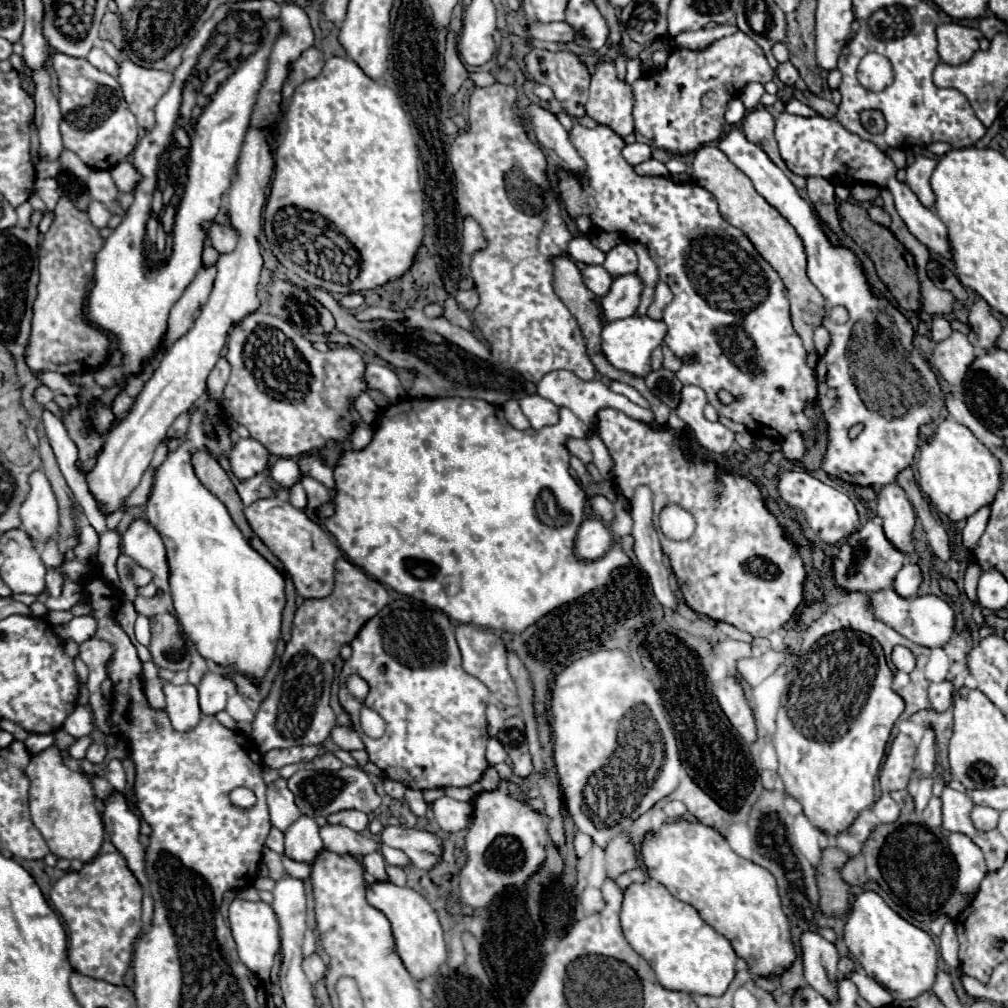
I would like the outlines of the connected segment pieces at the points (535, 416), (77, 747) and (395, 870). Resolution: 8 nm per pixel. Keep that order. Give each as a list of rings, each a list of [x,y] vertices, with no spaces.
[[[538,394],[522,398],[520,408],[526,414],[526,418],[530,420],[530,426],[534,430],[540,430],[542,426],[558,422],[558,408],[550,400],[546,400],[546,398],[538,396]]]
[[[82,736],[82,738],[78,738],[78,740],[70,746],[68,754],[70,754],[72,758],[84,758],[84,754],[86,754],[86,750],[88,750],[88,746],[90,746],[92,742],[94,742],[94,740],[92,740],[90,736]]]
[[[386,866],[386,874],[388,874],[388,878],[390,878],[392,884],[396,884],[396,886],[404,886],[406,884],[406,874],[404,874],[402,868],[398,868],[398,866]]]

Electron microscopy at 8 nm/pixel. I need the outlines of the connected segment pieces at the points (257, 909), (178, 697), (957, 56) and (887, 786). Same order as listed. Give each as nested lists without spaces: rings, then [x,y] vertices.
[[[234,898],[228,908],[228,920],[230,930],[238,946],[240,960],[262,980],[268,980],[270,968],[274,964],[274,956],[280,950],[280,938],[278,938],[278,920],[270,904],[266,902],[248,902],[242,898]]]
[[[170,682],[164,684],[164,696],[166,696],[166,714],[170,716],[170,722],[176,730],[186,732],[192,730],[200,718],[200,706],[198,706],[198,690],[192,684],[174,686]]]
[[[956,22],[950,24],[940,24],[938,30],[938,54],[942,62],[950,66],[958,66],[968,62],[974,52],[978,50],[982,32],[976,28],[968,28]]]
[[[898,734],[892,740],[890,750],[886,754],[886,762],[880,770],[882,792],[906,790],[910,774],[914,770],[914,754],[916,754],[916,746],[910,736]]]

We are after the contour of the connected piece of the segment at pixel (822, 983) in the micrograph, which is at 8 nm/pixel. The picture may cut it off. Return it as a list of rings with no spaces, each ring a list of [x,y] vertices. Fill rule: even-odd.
[[[806,932],[802,934],[800,938],[800,944],[802,944],[802,958],[804,958],[804,978],[808,982],[808,986],[812,986],[818,994],[822,994],[828,1002],[836,1002],[838,1000],[838,994],[836,994],[836,988],[838,988],[838,980],[840,980],[840,974],[838,974],[838,950],[832,942],[824,940],[818,932]]]

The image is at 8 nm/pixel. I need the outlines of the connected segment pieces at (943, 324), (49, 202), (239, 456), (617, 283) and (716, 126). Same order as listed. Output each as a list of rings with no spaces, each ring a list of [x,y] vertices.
[[[936,316],[936,318],[932,318],[932,322],[930,322],[930,332],[932,332],[932,338],[934,338],[936,342],[940,342],[940,340],[944,340],[944,338],[948,338],[948,336],[952,334],[952,328],[950,328],[950,324],[946,322],[946,318]]]
[[[44,178],[35,180],[34,193],[44,200],[46,212],[52,212],[58,196],[61,196],[63,191],[55,178]]]
[[[236,438],[228,452],[230,470],[236,478],[248,480],[268,466],[268,450],[254,438]]]
[[[636,272],[614,278],[610,292],[600,300],[604,318],[612,322],[612,320],[634,316],[640,304],[642,290],[644,290],[644,282],[638,278]]]
[[[742,32],[724,36],[702,50],[676,48],[670,52],[664,68],[654,76],[662,76],[662,92],[652,78],[638,78],[634,88],[634,134],[638,142],[662,148],[670,154],[690,154],[724,132],[724,112],[730,98],[740,94],[746,84],[766,84],[774,78],[774,70],[766,62],[762,48]]]

